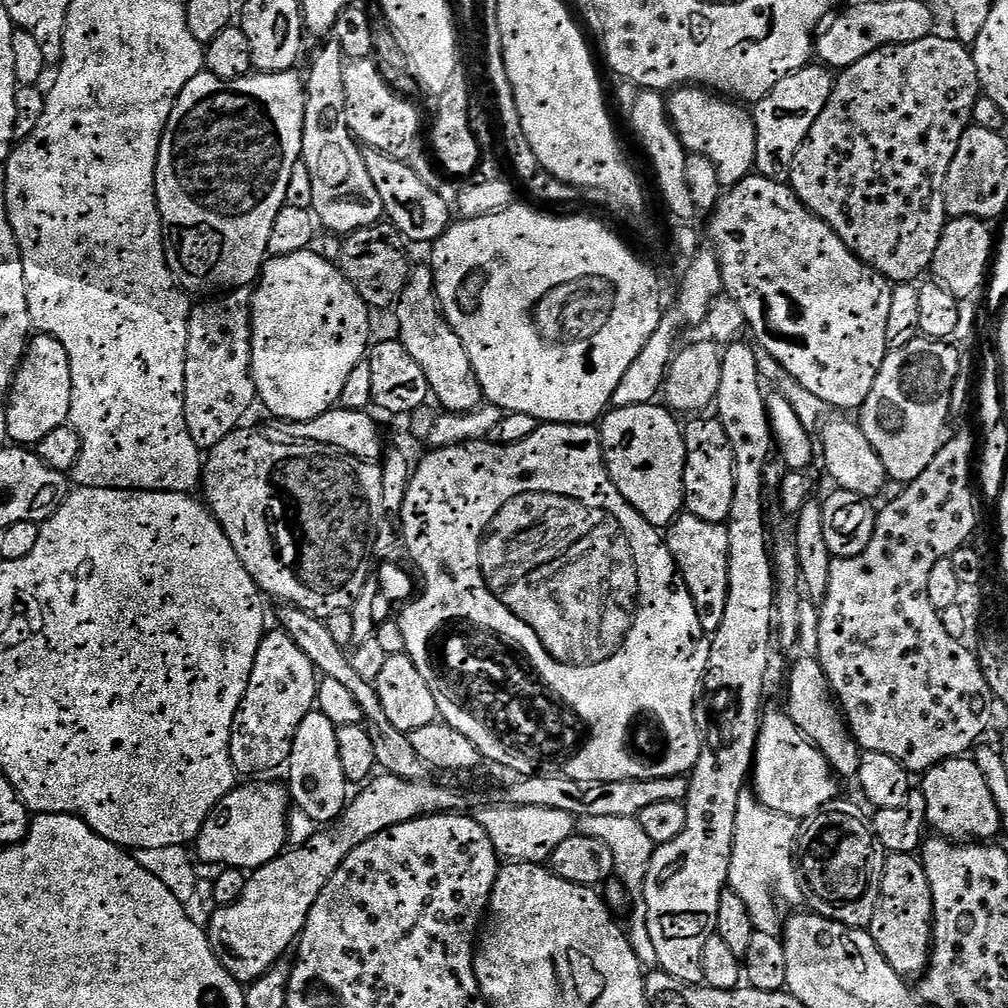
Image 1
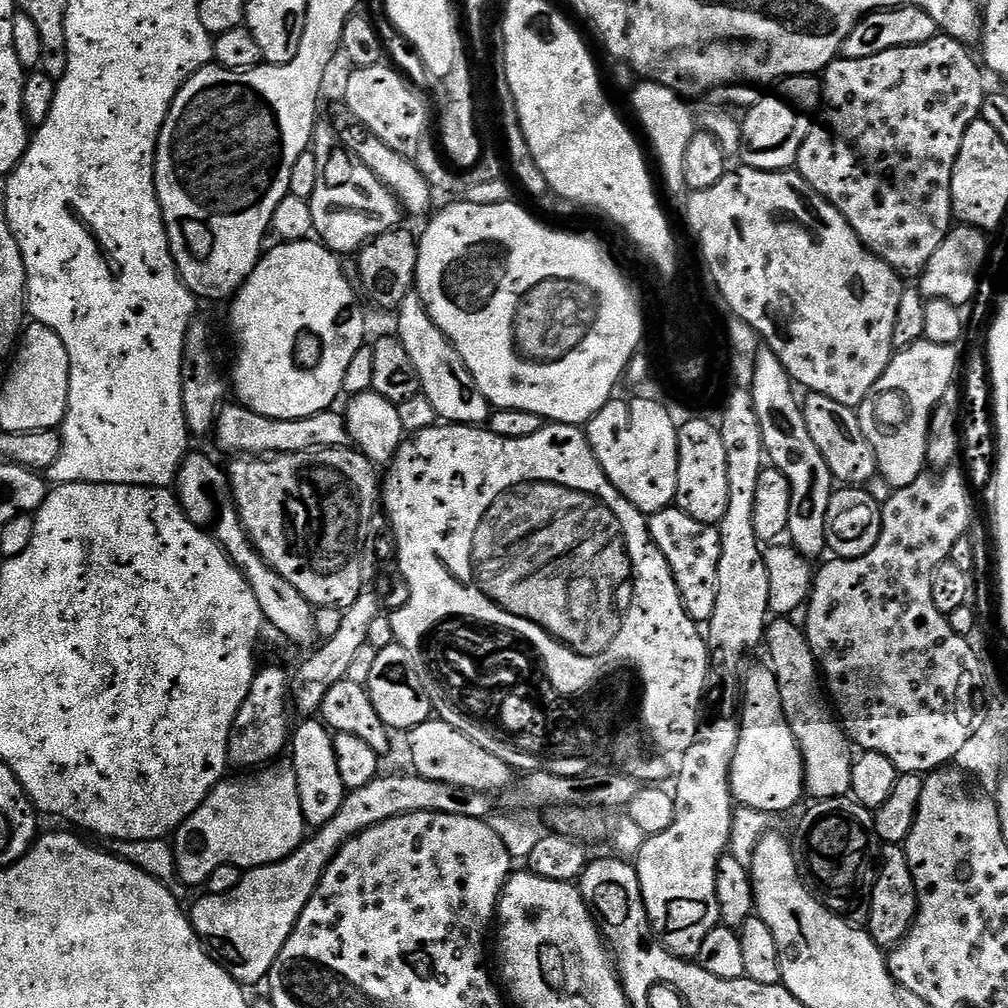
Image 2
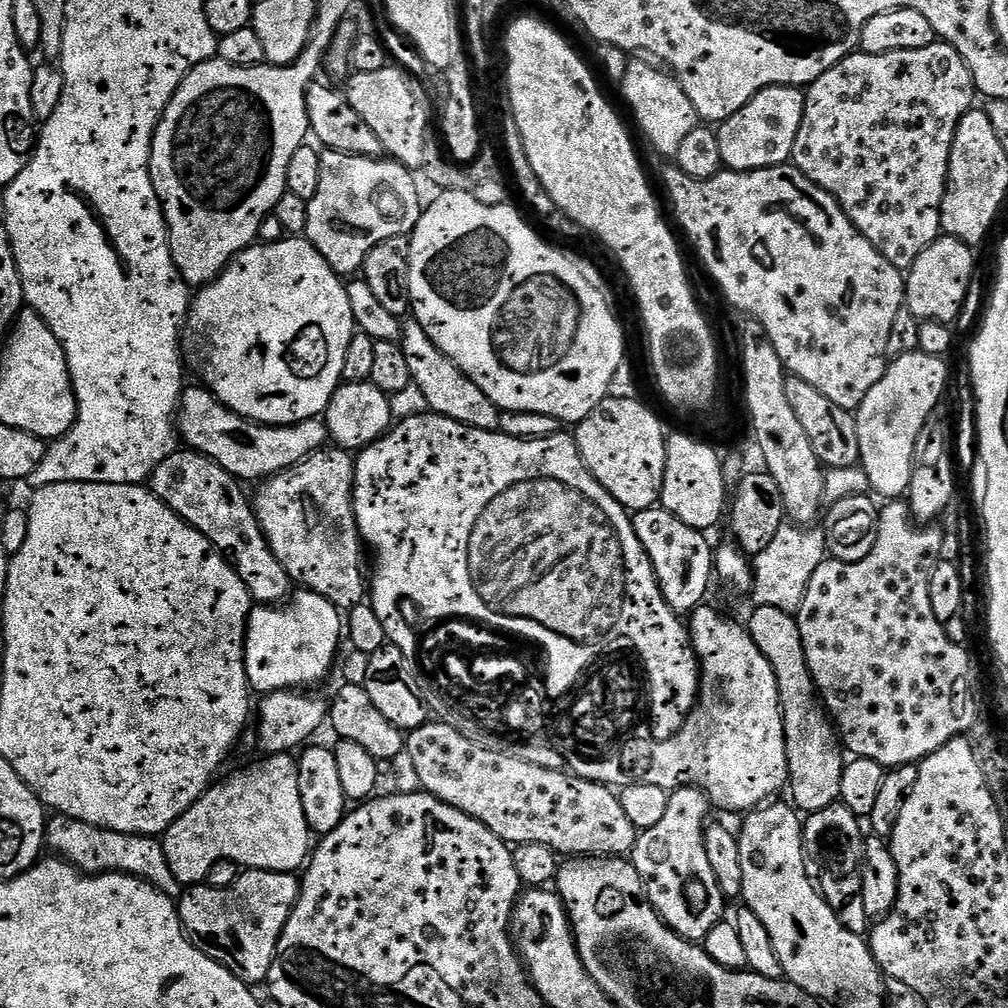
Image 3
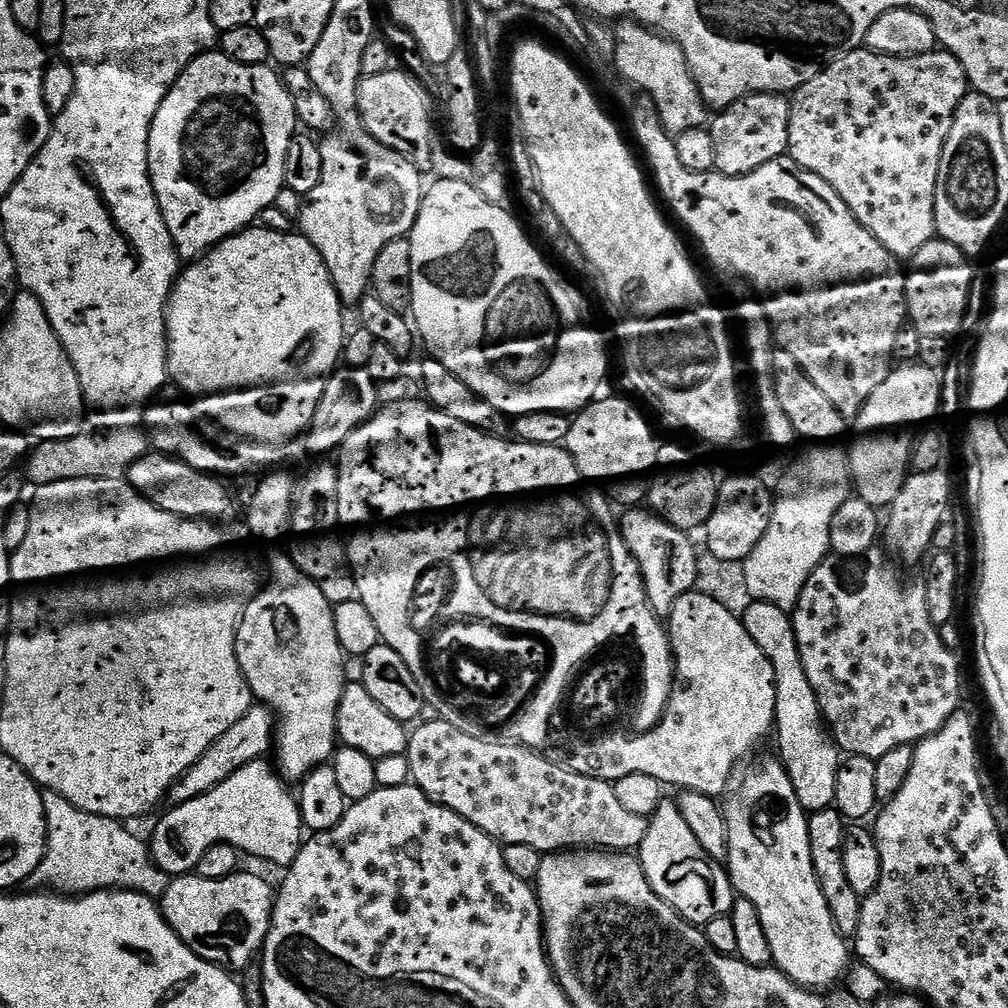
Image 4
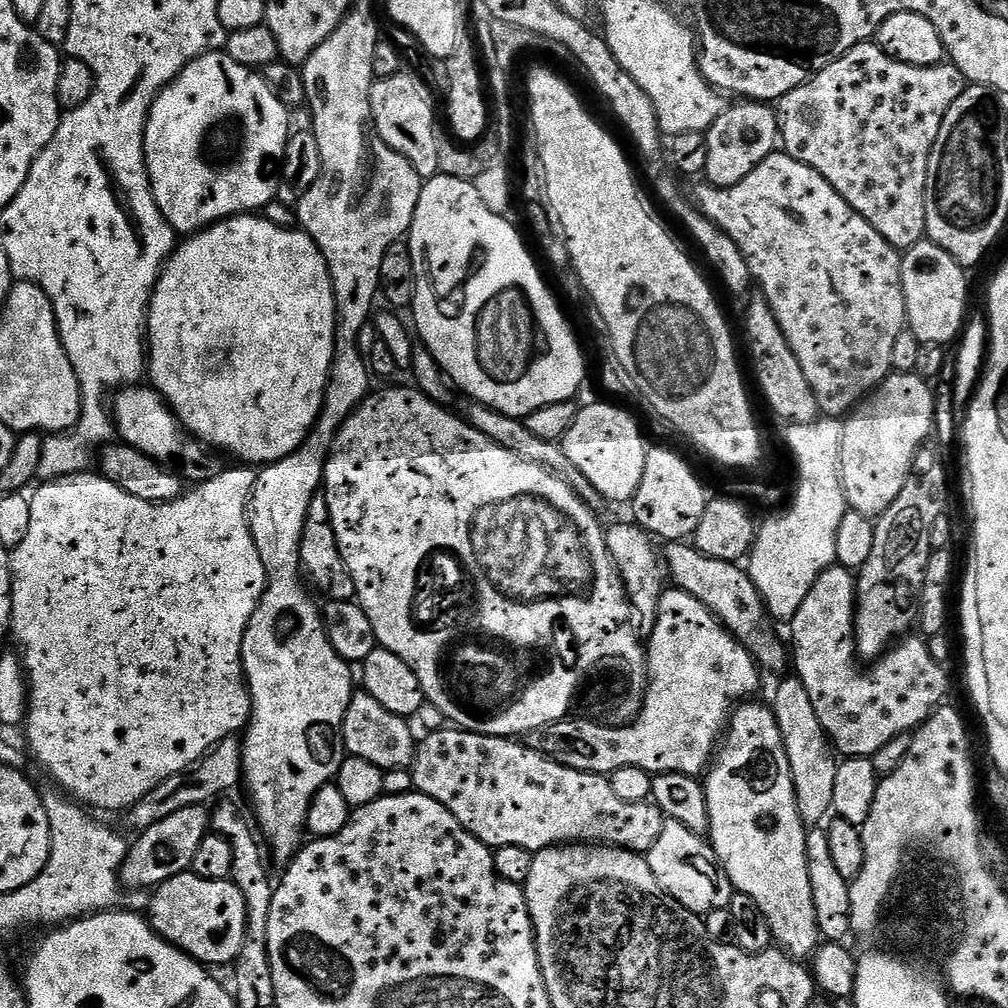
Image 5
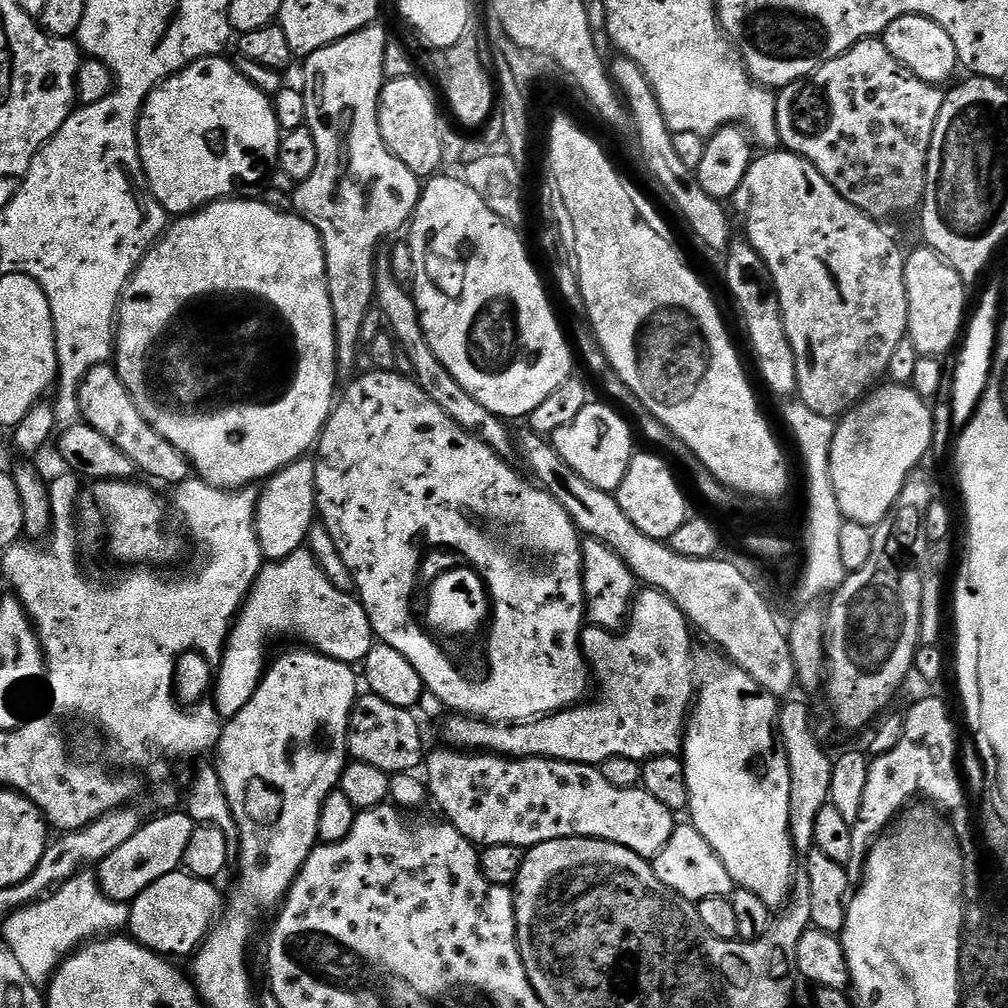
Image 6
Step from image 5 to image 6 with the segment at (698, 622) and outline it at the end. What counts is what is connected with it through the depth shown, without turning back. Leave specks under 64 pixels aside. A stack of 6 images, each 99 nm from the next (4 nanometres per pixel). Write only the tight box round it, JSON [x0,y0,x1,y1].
[440,586,698,766]

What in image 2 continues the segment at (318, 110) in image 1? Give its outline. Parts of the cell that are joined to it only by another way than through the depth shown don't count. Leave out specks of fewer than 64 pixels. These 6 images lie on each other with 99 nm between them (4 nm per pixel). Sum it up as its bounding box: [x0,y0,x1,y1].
[310,126,402,254]

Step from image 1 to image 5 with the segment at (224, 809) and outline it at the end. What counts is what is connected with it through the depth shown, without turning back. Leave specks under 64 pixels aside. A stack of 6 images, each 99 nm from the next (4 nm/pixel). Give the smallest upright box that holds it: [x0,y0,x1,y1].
[120,806,210,890]

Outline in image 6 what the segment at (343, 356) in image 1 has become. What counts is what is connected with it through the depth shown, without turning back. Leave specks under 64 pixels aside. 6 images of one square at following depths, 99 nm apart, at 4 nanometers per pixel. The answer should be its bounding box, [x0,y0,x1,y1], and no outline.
[114,198,338,490]

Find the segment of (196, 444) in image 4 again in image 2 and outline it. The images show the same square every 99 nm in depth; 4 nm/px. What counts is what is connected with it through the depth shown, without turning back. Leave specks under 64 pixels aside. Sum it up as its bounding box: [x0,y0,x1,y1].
[214,402,349,458]

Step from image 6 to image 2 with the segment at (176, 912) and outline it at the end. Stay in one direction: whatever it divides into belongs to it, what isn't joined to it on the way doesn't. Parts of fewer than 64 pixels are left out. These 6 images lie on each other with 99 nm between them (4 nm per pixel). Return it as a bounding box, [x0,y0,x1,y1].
[190,774,493,986]

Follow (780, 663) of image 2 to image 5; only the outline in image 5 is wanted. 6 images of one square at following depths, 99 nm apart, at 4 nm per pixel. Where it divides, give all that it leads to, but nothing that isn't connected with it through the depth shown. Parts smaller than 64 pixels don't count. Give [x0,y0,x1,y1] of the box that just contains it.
[770,678,837,826]

